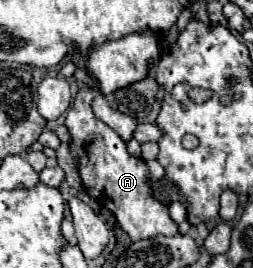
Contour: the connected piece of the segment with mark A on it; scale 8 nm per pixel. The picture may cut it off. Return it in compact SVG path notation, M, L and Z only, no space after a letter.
M96 88L80 90L74 104L70 106L70 110L66 114L66 122L64 122L72 134L70 148L72 148L72 154L80 162L80 178L82 178L86 192L92 198L96 198L102 206L106 206L108 210L114 212L122 230L128 232L128 236L134 242L144 240L144 238L154 238L158 234L174 236L178 232L178 226L170 218L168 208L152 196L152 190L148 184L146 162L130 156L124 140L92 114L90 104L96 94L98 94Z

